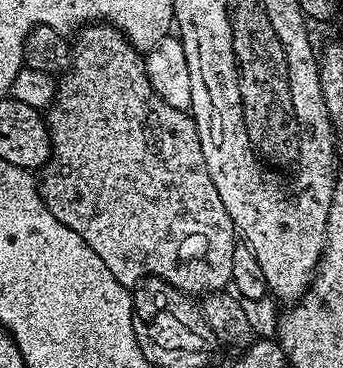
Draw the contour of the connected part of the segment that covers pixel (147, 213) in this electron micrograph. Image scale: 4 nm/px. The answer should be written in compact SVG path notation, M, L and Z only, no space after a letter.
M93 22L80 34L81 36L74 40L72 67L63 73L56 89L56 99L46 112L52 156L38 176L40 197L45 206L50 210L50 214L54 214L54 218L58 218L58 222L62 222L62 226L70 226L70 230L74 230L74 234L78 234L78 238L82 238L82 242L86 242L86 246L90 246L90 250L94 250L94 254L98 254L98 258L106 262L106 270L110 270L114 278L118 278L123 288L132 290L141 280L155 278L165 280L179 292L187 292L193 298L227 289L232 283L231 271L234 250L238 245L238 233L230 214L226 214L226 206L222 206L222 198L218 198L218 190L214 190L214 182L210 182L210 170L206 170L206 158L202 158L202 142L198 138L198 130L191 115L178 111L174 106L166 106L166 102L157 98L144 69L144 56L124 33L107 22Z

